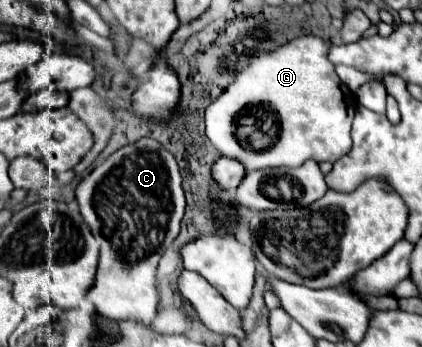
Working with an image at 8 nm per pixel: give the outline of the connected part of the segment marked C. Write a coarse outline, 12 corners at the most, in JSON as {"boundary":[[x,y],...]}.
{"boundary":[[142,137],[78,183],[100,243],[92,309],[152,323],[186,207]]}

